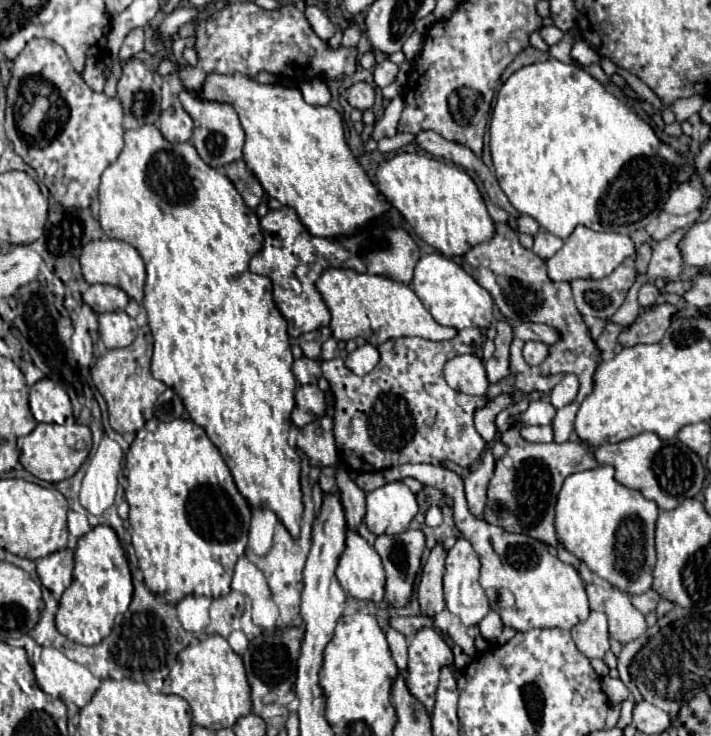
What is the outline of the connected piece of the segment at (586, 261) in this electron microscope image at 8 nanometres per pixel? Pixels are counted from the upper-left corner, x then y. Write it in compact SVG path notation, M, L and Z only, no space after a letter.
M576 226L576 230L566 238L564 246L546 260L548 266L548 276L556 282L560 280L576 280L576 278L604 278L608 276L620 262L630 258L636 252L634 242L630 236L618 234L618 232L594 232L586 226Z

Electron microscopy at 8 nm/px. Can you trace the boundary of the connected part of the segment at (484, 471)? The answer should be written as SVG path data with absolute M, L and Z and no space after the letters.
M484 452L482 456L482 464L476 472L470 472L464 478L464 490L466 490L466 500L468 500L468 508L472 510L472 514L476 514L476 518L484 518L484 506L486 506L486 486L492 478L494 472L494 458L490 452Z

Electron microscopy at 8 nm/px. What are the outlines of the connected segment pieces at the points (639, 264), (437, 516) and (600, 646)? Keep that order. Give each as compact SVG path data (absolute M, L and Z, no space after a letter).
M642 244L638 248L638 254L636 254L636 260L634 260L634 266L636 266L636 272L638 274L644 274L646 268L648 268L648 262L650 262L650 256L652 256L652 248L648 244Z
M432 506L425 514L425 524L431 527L439 526L443 522L441 509Z
M590 612L588 620L582 624L576 624L572 628L572 638L576 642L576 648L588 656L588 658L604 658L604 654L610 650L608 642L608 624L604 614Z

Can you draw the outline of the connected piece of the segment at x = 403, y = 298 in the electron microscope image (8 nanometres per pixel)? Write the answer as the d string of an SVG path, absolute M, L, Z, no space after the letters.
M328 268L316 282L316 288L322 292L326 306L330 308L332 322L330 330L336 340L352 340L362 336L368 344L380 346L392 338L418 336L426 340L450 340L458 332L450 326L440 326L432 314L424 308L414 290L406 284L394 282L384 276L358 274L354 270Z

